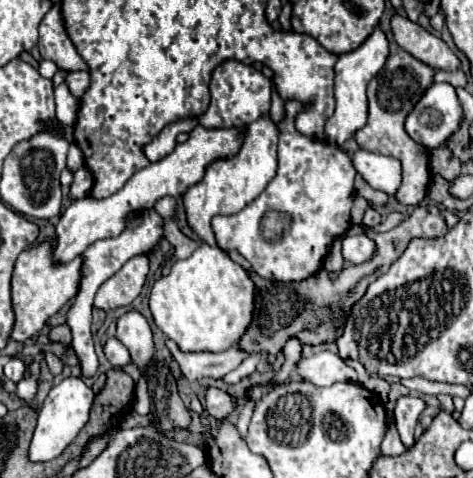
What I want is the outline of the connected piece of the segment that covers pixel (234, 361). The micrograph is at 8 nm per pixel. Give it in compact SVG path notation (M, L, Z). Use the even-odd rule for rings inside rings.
M170 339L166 341L166 345L188 381L198 381L204 377L220 379L246 359L246 355L238 351L238 345L220 353L182 353Z

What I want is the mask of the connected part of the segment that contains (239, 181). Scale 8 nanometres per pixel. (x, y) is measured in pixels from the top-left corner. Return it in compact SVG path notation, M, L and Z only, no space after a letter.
M258 117L254 123L244 127L244 139L238 153L230 159L216 159L206 167L206 173L200 183L192 185L184 195L184 207L188 225L198 233L198 237L208 243L210 247L216 247L216 237L212 235L210 219L214 215L232 215L242 211L246 203L254 201L274 179L278 169L276 159L276 145L278 145L278 129L270 117Z

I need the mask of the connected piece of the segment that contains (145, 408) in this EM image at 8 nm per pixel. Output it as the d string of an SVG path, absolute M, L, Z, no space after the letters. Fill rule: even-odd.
M140 377L140 383L136 387L136 407L134 413L138 415L148 415L150 413L150 397L146 393L146 377Z

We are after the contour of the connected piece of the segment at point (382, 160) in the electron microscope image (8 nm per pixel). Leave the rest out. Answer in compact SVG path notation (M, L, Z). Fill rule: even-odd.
M358 149L352 155L352 165L372 189L384 191L388 195L394 195L398 183L402 183L402 171L398 159Z

